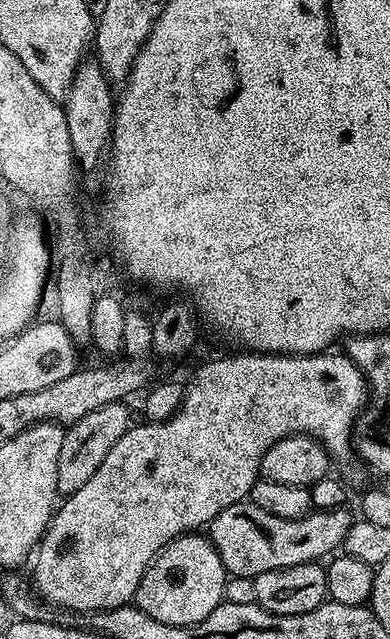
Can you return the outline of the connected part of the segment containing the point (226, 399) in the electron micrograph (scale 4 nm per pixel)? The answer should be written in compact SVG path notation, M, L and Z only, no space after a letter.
M241 352L234 354L231 358L214 358L211 362L206 362L184 386L182 403L180 408L168 420L163 422L143 421L142 426L131 425L130 429L112 444L108 456L88 476L88 484L80 488L76 493L69 495L62 507L53 511L49 525L45 534L36 546L34 558L34 580L33 589L38 598L43 603L51 607L63 606L66 610L86 610L93 612L96 610L111 610L117 606L127 605L133 599L136 588L144 576L144 572L149 568L150 562L172 539L180 537L182 534L189 534L205 527L224 508L232 504L249 499L250 490L260 477L262 469L262 457L264 452L272 444L279 442L281 438L286 438L289 434L307 434L309 438L314 438L330 453L331 459L335 463L346 462L352 454L352 439L354 436L354 423L358 421L358 416L362 412L362 407L366 405L368 397L368 387L366 378L360 372L357 364L345 354L345 352L323 352L321 354L260 354L257 352Z

